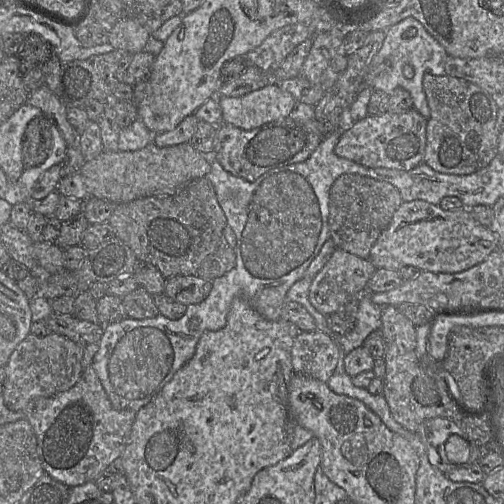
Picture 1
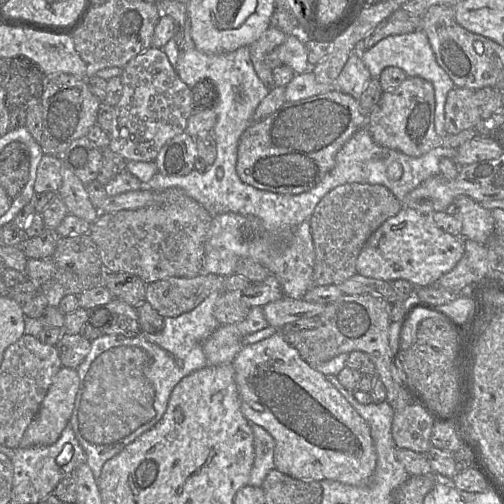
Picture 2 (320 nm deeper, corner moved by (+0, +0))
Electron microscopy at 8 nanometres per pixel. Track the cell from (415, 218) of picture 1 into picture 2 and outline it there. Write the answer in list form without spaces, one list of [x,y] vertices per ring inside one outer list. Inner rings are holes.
[[[403,206],[366,241],[356,260],[356,271],[365,277],[388,282],[404,279],[415,287],[427,287],[437,285],[438,280],[460,261],[464,251],[464,239],[440,229],[432,214]]]

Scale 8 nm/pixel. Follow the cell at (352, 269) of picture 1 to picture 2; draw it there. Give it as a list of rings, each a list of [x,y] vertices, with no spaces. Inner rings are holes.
[[[227,212],[213,216],[210,236],[205,244],[201,274],[229,276],[235,274],[237,262],[250,258],[266,268],[280,282],[284,296],[302,299],[313,286],[315,249],[310,220],[303,221],[293,230],[272,233],[254,216]]]

